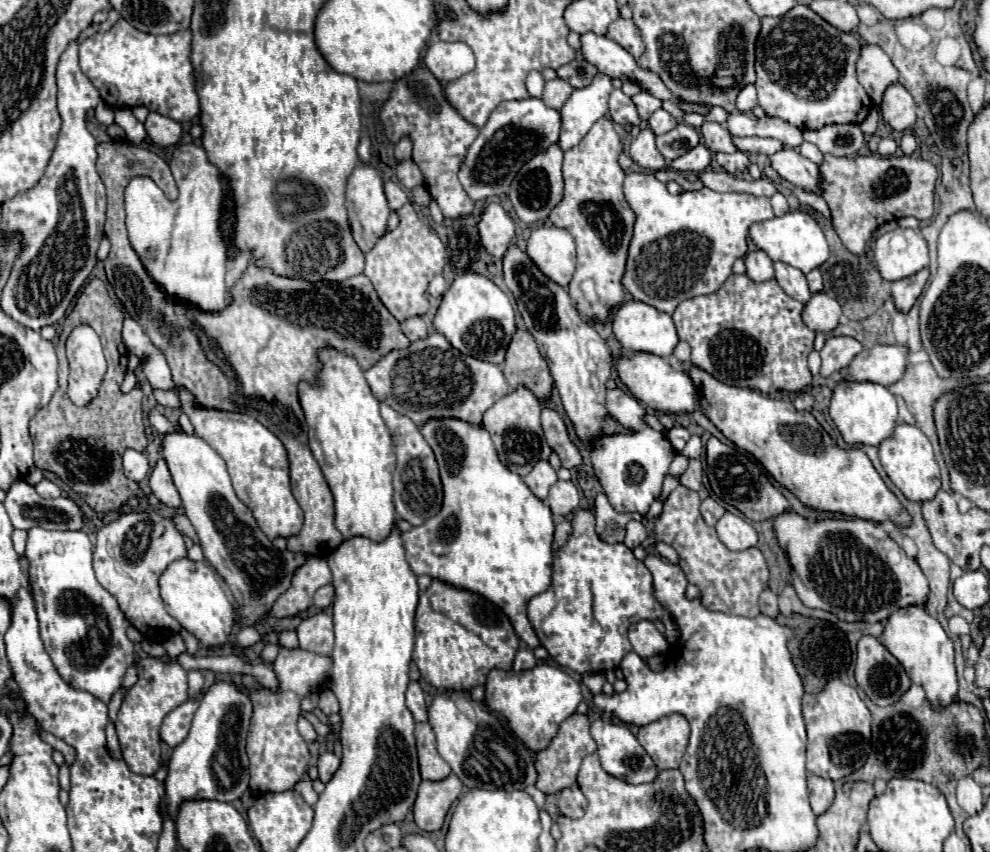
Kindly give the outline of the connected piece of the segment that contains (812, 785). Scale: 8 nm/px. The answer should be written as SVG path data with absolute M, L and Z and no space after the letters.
M808 775L808 791L810 791L810 805L816 815L824 813L834 801L834 785L830 779Z

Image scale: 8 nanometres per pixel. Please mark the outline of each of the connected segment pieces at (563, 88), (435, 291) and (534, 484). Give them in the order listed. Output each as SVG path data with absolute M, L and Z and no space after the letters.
M560 77L552 79L552 81L546 81L546 87L544 87L544 95L542 95L542 101L552 107L552 109L560 109L562 103L568 99L568 95L572 93L572 85Z
M436 275L436 277L430 281L430 285L428 285L428 295L432 295L432 297L440 299L440 297L444 295L444 291L446 291L446 289L448 289L446 279L444 279L442 275Z
M540 461L540 463L536 463L536 467L524 477L524 483L530 487L530 491L532 491L538 499L546 501L550 487L556 483L556 471L554 471L554 467L552 467L548 461Z

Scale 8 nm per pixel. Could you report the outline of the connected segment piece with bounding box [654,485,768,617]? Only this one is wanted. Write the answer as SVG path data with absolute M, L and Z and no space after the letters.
M678 485L668 499L656 521L656 537L672 545L680 555L680 567L686 579L700 587L702 603L712 611L722 611L728 615L756 617L758 595L768 587L768 567L760 549L752 547L746 551L730 551L716 535L716 529L706 525L700 515L700 497L696 491Z

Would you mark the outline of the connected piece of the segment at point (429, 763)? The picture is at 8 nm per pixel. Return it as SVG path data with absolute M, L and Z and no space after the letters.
M428 723L416 725L416 747L420 761L420 775L426 781L440 781L450 775L450 765L436 751L436 737Z

